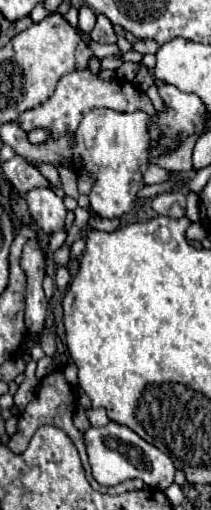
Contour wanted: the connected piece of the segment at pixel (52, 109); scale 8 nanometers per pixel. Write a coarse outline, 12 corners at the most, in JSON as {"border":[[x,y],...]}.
{"border":[[89,69],[63,75],[45,103],[21,113],[27,133],[73,133],[93,107],[151,113],[143,91],[121,79],[101,81]]}

